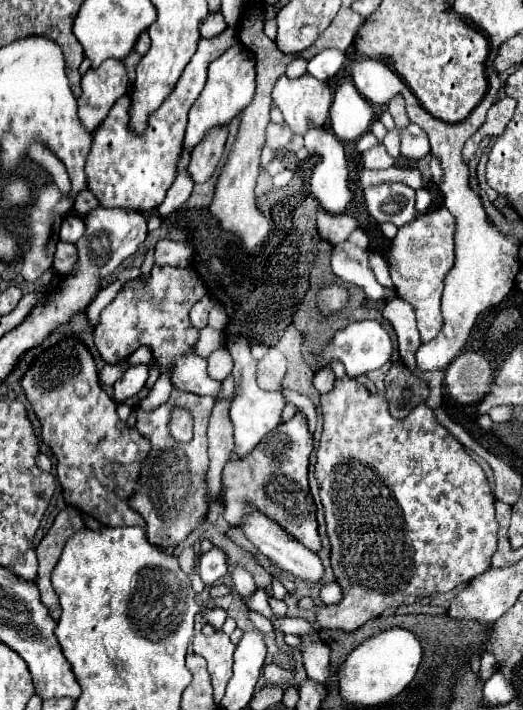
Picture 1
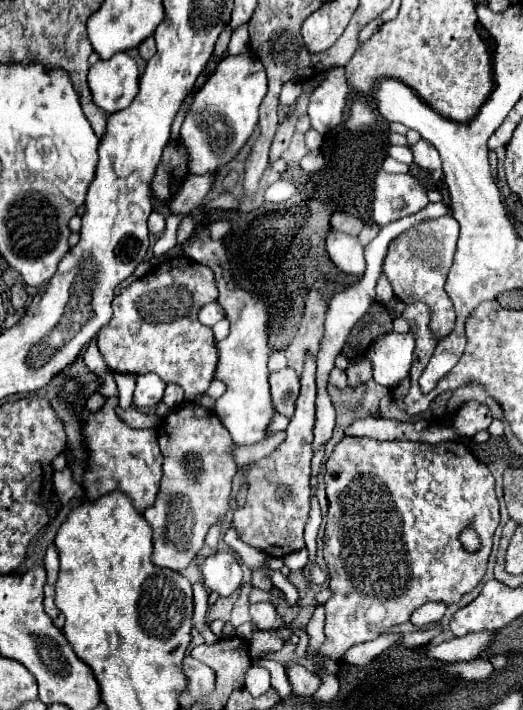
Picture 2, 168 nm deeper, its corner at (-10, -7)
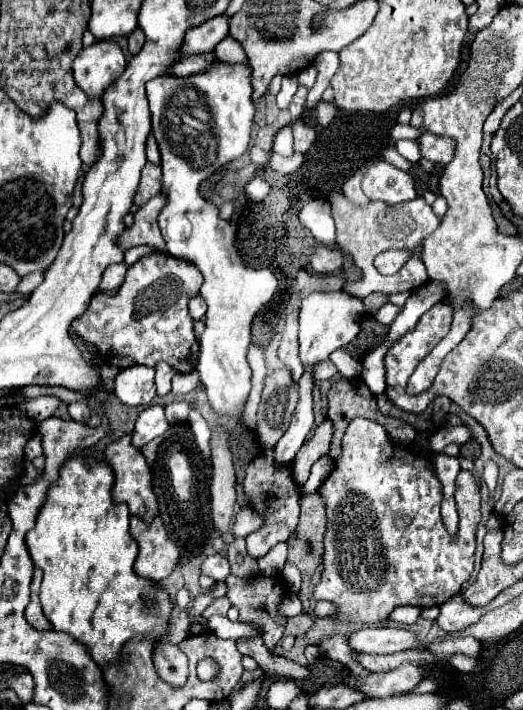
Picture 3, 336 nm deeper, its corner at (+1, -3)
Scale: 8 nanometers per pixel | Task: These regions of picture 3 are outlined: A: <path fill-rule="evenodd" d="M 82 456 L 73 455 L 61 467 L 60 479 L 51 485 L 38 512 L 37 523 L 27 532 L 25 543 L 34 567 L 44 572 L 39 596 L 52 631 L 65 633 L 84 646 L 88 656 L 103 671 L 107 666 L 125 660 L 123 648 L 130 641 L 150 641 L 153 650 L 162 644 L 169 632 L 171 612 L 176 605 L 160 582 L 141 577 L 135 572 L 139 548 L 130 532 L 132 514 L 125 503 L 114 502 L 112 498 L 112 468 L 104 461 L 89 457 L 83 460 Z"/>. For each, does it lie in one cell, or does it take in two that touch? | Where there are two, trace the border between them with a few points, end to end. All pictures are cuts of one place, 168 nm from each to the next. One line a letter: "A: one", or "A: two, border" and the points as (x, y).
A: one

